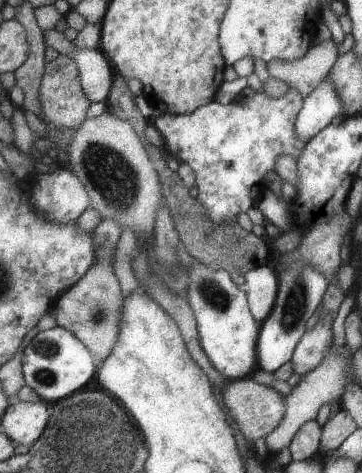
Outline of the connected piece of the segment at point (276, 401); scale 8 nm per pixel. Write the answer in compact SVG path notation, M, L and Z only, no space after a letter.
M252 377L228 381L222 391L224 405L230 411L230 417L239 425L245 439L255 443L260 437L266 437L276 429L285 414L284 395L270 386L258 384Z

